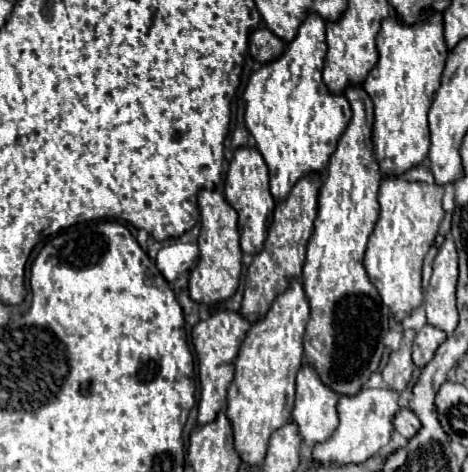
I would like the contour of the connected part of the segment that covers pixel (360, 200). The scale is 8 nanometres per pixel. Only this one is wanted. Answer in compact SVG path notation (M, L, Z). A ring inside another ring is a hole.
M348 84L344 96L352 106L352 120L330 156L328 176L320 188L318 216L308 242L302 284L310 302L310 320L304 336L306 360L316 366L322 380L340 396L352 396L378 370L390 308L382 302L362 264L368 236L380 214L378 188L382 172L372 142L374 104L360 84Z

